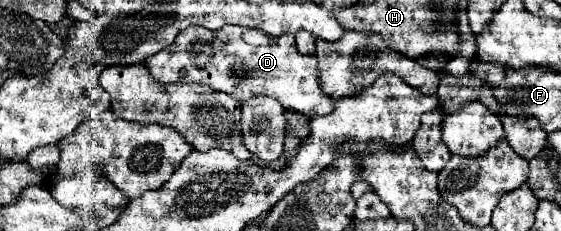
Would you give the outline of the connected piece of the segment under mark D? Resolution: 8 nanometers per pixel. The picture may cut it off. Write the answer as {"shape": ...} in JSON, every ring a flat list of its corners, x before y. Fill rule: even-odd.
{"shape":[[226,26,220,30,186,28,182,30,170,48,150,56,148,72,156,82,202,82,218,92,226,92,244,102,252,96,270,96,284,104,288,110,302,114,322,116,332,112,334,98,326,96,318,84,316,56,302,56,296,52,296,44,290,44,290,34,280,38,266,38,264,32]]}

